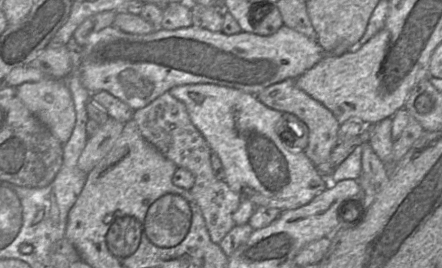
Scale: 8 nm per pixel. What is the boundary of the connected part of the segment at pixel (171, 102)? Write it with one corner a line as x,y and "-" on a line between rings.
165,92
147,106
135,110
132,119
136,122
143,138
177,168
184,168
194,176
194,185
189,190
199,206
211,240
219,244
226,234
235,227
233,214
242,200
224,180
216,178
211,165
211,149
192,123
185,104

